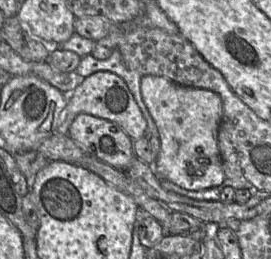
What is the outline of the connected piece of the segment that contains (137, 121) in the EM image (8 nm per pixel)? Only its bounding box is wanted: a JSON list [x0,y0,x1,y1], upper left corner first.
[56,71,147,140]

